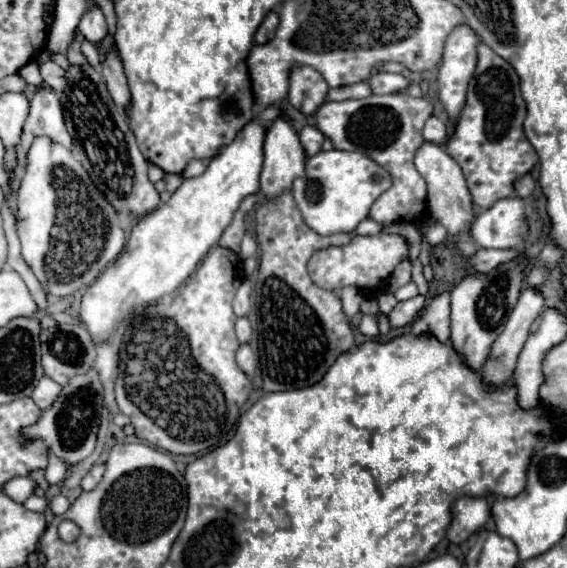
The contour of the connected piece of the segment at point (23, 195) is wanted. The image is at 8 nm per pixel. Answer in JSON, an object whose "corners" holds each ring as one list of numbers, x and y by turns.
{"corners":[[37,137,27,155,27,173,17,191,17,233,21,241,23,261,31,267,39,283,45,283,45,253,49,253,49,237,53,235,53,225,57,225,57,191,53,189,53,169,65,165,65,169,77,169,85,173,81,163,63,145,51,143,47,137]]}

